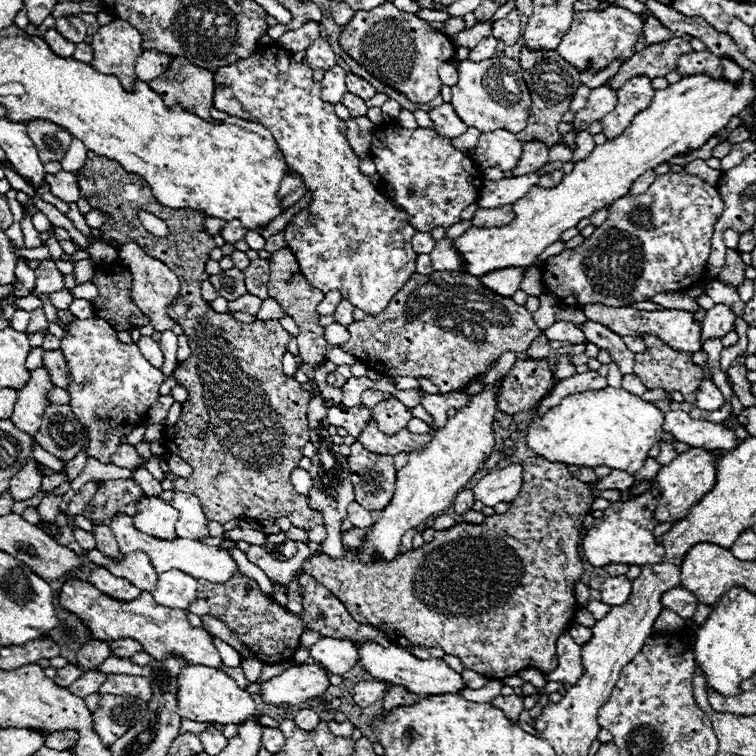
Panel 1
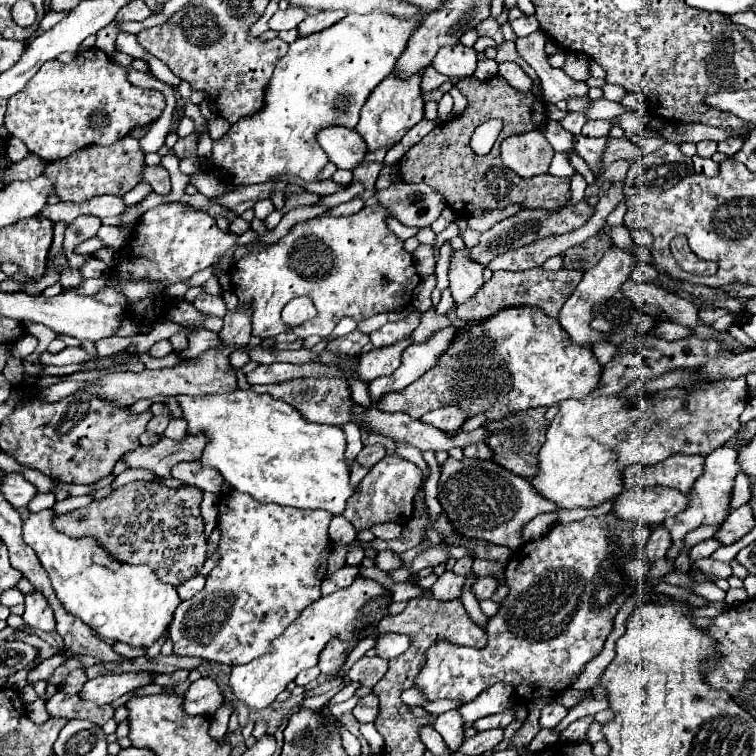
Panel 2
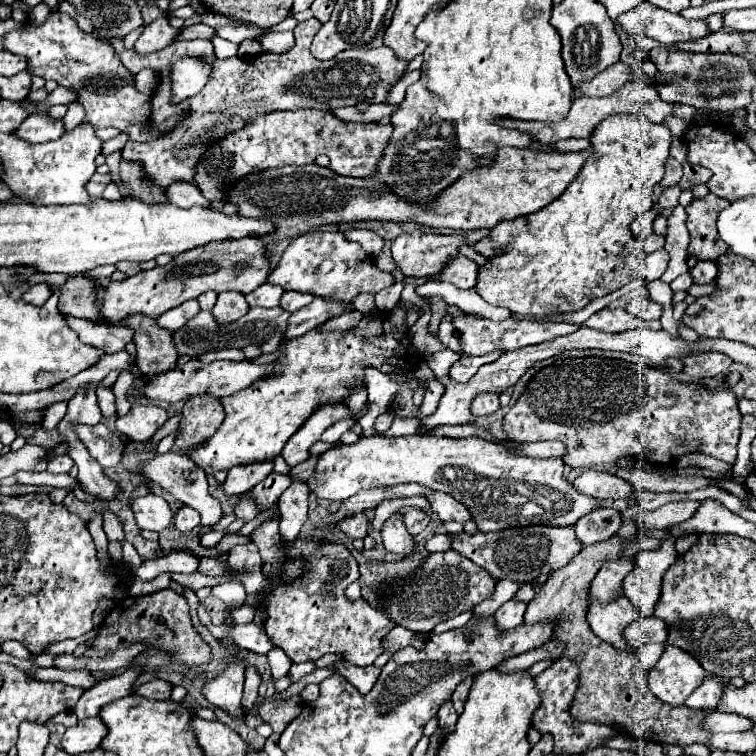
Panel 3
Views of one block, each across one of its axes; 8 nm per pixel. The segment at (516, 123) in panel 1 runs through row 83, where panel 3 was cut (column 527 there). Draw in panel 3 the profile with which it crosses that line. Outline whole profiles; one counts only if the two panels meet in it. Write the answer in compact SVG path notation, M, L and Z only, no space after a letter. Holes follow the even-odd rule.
M430 434L418 436L372 436L354 444L338 444L318 456L316 472L308 486L318 498L346 500L360 490L376 486L394 486L402 482L418 482L432 490L454 496L472 508L472 516L480 530L504 530L512 526L574 526L578 518L598 506L596 498L588 498L572 488L562 476L564 462L560 458L526 458L482 438L438 438Z

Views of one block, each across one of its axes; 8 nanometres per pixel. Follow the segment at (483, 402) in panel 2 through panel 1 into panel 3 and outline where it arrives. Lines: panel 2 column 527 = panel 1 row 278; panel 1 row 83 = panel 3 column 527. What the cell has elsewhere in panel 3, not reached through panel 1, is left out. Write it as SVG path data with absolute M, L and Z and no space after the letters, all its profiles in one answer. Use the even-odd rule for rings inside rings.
M616 114L616 116L608 116L606 120L602 120L596 126L596 132L588 140L590 140L592 154L588 156L588 160L580 168L578 176L564 190L564 194L560 194L554 202L550 202L548 206L544 206L542 210L538 210L534 214L526 214L526 216L520 216L520 218L510 220L510 222L500 222L496 228L490 230L490 234L486 238L482 238L480 242L474 244L474 250L476 252L480 252L482 256L490 258L490 264L484 266L484 268L480 268L480 276L478 276L478 284L476 284L476 292L488 304L492 304L492 306L504 306L504 308L508 308L512 314L516 314L520 318L548 316L548 314L554 314L554 312L576 312L576 310L582 310L594 298L606 296L606 294L622 288L624 284L628 284L630 280L636 278L636 268L640 264L638 262L638 256L636 256L636 250L634 250L634 246L624 246L624 244L628 244L632 240L632 236L630 236L630 224L632 224L632 220L654 206L652 190L664 178L664 162L670 156L668 154L668 148L670 148L673 136L670 134L670 128L664 122L662 124L652 124L650 120L644 120L642 116L636 116L636 114Z

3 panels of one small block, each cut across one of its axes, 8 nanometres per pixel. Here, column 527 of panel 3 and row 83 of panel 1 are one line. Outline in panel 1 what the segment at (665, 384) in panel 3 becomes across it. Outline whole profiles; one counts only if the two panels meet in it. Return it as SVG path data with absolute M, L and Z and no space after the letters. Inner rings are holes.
M384 2L368 12L358 10L344 26L338 42L370 74L406 94L412 102L430 102L440 94L442 82L438 78L438 66L454 58L454 44L446 34L434 30L414 14L398 10L392 2Z

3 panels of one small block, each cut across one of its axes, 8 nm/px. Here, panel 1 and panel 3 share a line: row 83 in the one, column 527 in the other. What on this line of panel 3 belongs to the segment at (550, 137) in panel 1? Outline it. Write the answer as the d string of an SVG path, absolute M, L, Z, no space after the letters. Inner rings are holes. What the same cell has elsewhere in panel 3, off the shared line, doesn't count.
M522 526L508 528L504 532L476 532L474 536L462 534L452 540L452 548L462 556L470 558L474 564L482 566L492 578L502 580L510 578L516 582L532 582L540 574L552 574L558 568L566 566L580 550L582 542L576 538L572 526Z

